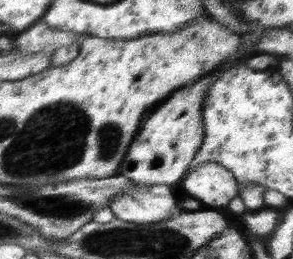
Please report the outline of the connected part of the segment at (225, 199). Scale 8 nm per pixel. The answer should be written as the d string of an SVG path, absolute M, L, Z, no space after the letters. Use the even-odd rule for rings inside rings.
M208 161L190 170L182 186L186 196L194 197L204 207L222 210L239 196L240 185L228 168L216 161Z

